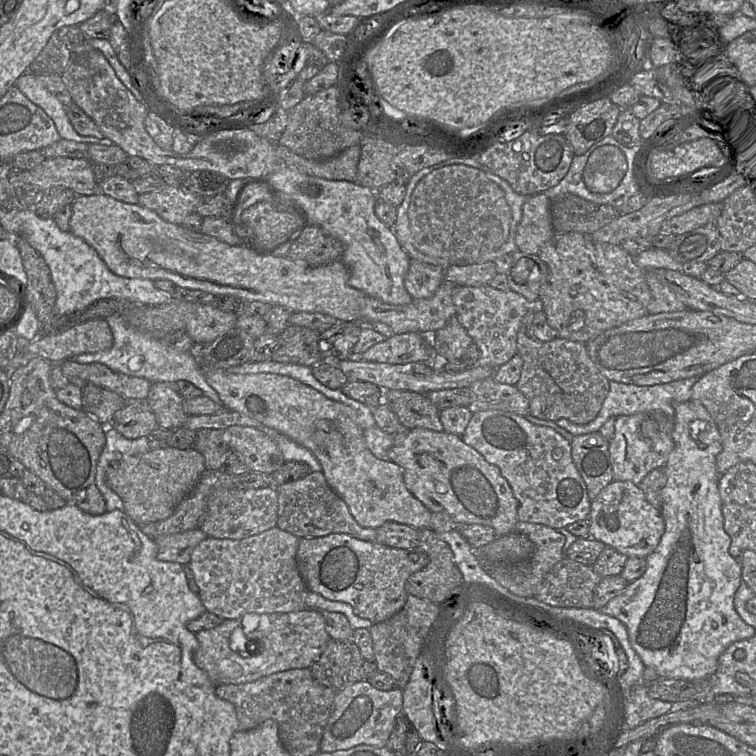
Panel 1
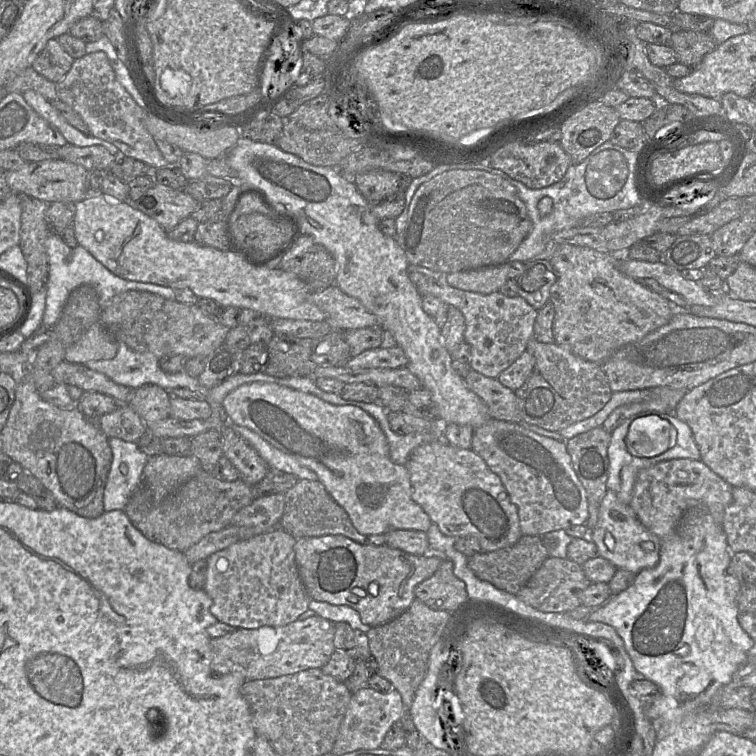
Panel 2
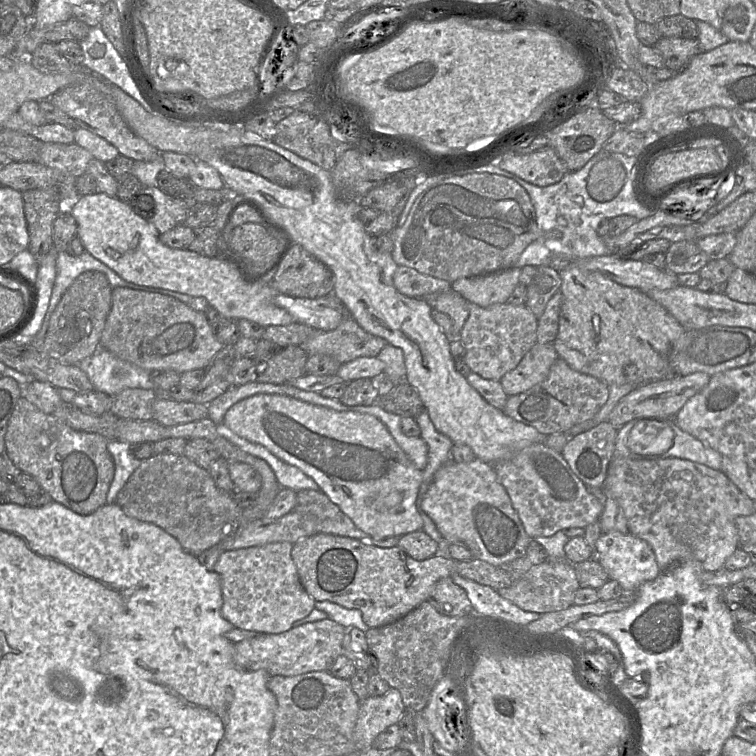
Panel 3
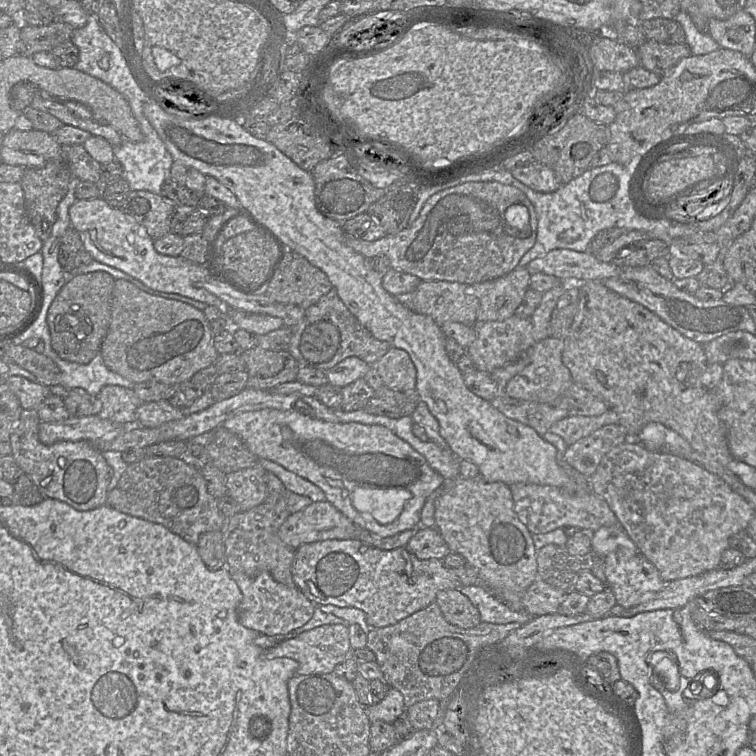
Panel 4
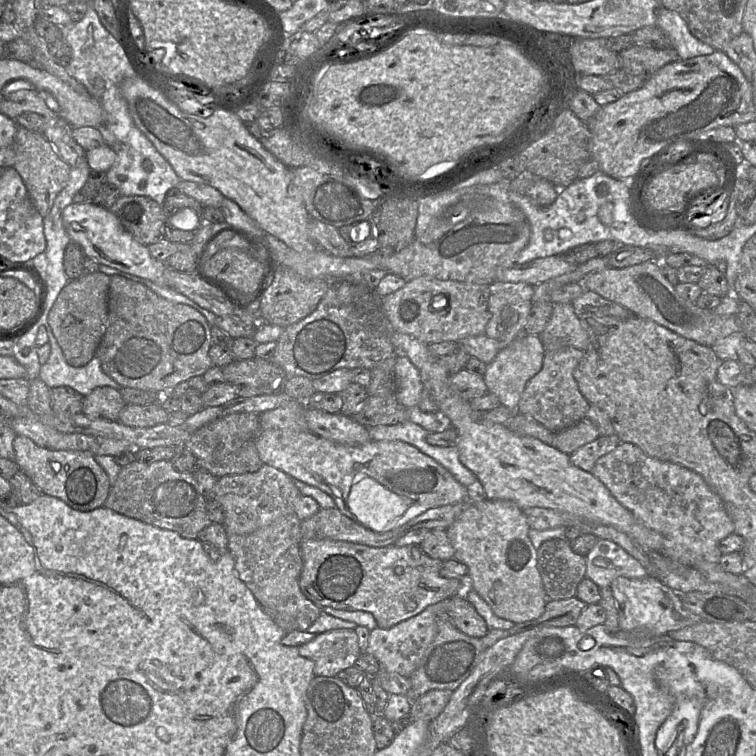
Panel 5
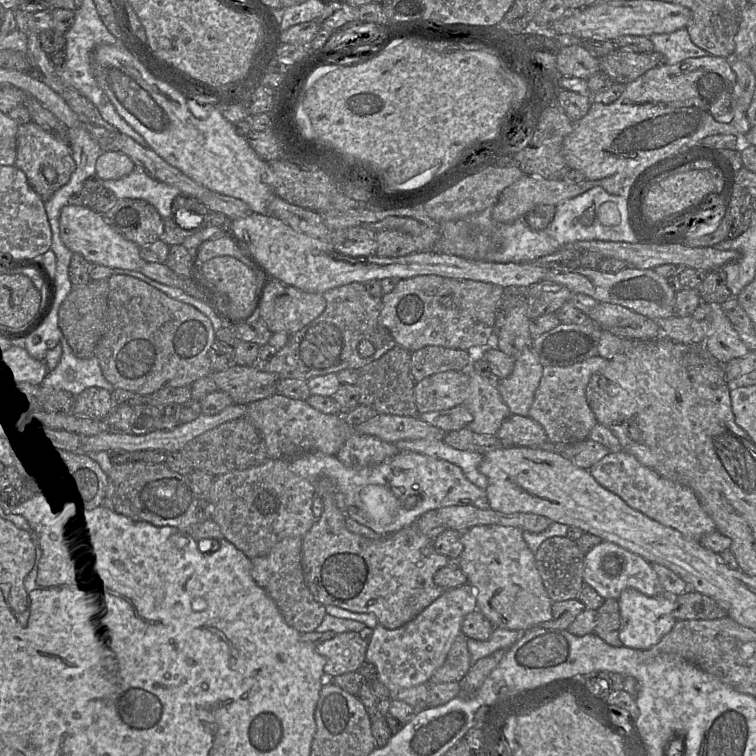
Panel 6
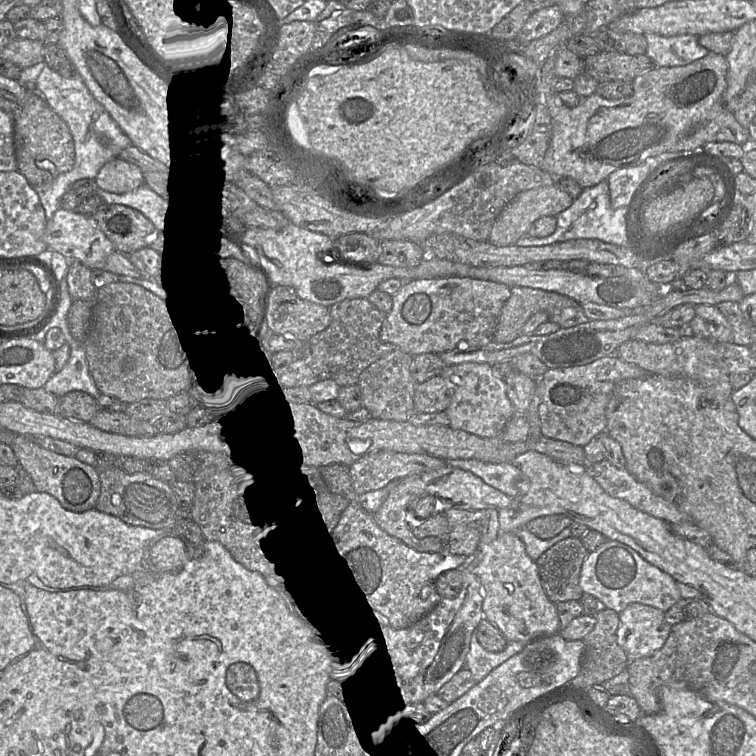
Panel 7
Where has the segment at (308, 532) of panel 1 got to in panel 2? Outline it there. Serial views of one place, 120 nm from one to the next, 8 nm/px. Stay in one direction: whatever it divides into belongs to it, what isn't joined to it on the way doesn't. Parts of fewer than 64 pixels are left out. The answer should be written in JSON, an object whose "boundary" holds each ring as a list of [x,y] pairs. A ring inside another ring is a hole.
{"boundary":[[[299,480],[297,484],[284,493],[284,497],[284,512],[278,527],[296,539],[326,535],[343,535],[360,544],[374,546],[386,545],[386,534],[360,534],[354,528],[347,512],[333,500],[319,480]]]}

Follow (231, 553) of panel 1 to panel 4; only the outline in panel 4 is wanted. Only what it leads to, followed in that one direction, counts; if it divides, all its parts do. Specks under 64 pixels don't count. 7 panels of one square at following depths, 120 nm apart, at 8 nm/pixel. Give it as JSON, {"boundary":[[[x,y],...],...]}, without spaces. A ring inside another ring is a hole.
{"boundary":[[[261,571],[255,575],[241,572],[230,574],[242,593],[237,616],[246,628],[268,636],[284,635],[303,626],[312,618],[315,604],[298,588],[290,588],[274,580],[268,571]]]}

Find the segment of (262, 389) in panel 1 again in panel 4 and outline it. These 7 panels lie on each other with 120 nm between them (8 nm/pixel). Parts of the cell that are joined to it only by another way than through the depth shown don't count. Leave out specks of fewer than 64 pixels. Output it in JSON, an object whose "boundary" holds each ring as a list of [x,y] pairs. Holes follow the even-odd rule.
{"boundary":[[[266,408],[236,414],[224,421],[221,426],[236,434],[244,442],[247,448],[258,458],[273,461],[321,488],[326,496],[326,501],[331,503],[356,526],[377,537],[391,537],[403,531],[419,527],[421,510],[427,498],[433,492],[437,491],[445,481],[439,473],[431,468],[424,456],[415,451],[407,442],[396,436],[391,430],[382,425],[368,425],[357,422],[326,422],[296,411],[282,411]]]}

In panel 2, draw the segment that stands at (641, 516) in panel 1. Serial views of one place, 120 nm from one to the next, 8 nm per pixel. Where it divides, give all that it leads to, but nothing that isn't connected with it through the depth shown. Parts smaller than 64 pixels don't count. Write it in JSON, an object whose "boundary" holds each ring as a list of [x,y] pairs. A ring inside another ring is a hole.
{"boundary":[[[607,490],[599,507],[599,518],[588,537],[596,544],[598,555],[610,561],[617,569],[638,574],[643,569],[657,566],[662,540],[645,528],[630,505],[622,503],[616,493]]]}

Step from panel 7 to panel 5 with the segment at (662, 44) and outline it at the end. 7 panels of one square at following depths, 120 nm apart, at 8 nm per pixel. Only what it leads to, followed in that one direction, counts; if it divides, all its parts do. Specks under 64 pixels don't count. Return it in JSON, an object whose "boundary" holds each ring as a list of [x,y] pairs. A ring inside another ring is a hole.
{"boundary":[[[663,7],[658,13],[656,25],[668,36],[670,46],[677,51],[681,60],[715,51],[692,35],[684,19],[675,11]]]}

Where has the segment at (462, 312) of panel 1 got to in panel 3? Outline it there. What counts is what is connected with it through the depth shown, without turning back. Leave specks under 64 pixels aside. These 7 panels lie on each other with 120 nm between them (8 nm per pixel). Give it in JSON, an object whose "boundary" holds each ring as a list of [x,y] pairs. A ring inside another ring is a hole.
{"boundary":[[[398,266],[393,276],[393,284],[401,294],[413,298],[452,290],[448,281],[422,274],[406,266]],[[469,302],[469,316],[459,338],[465,348],[464,359],[472,372],[484,379],[500,381],[511,370],[515,369],[527,352],[537,343],[538,318],[526,305],[515,306],[509,302],[480,307]]]}

